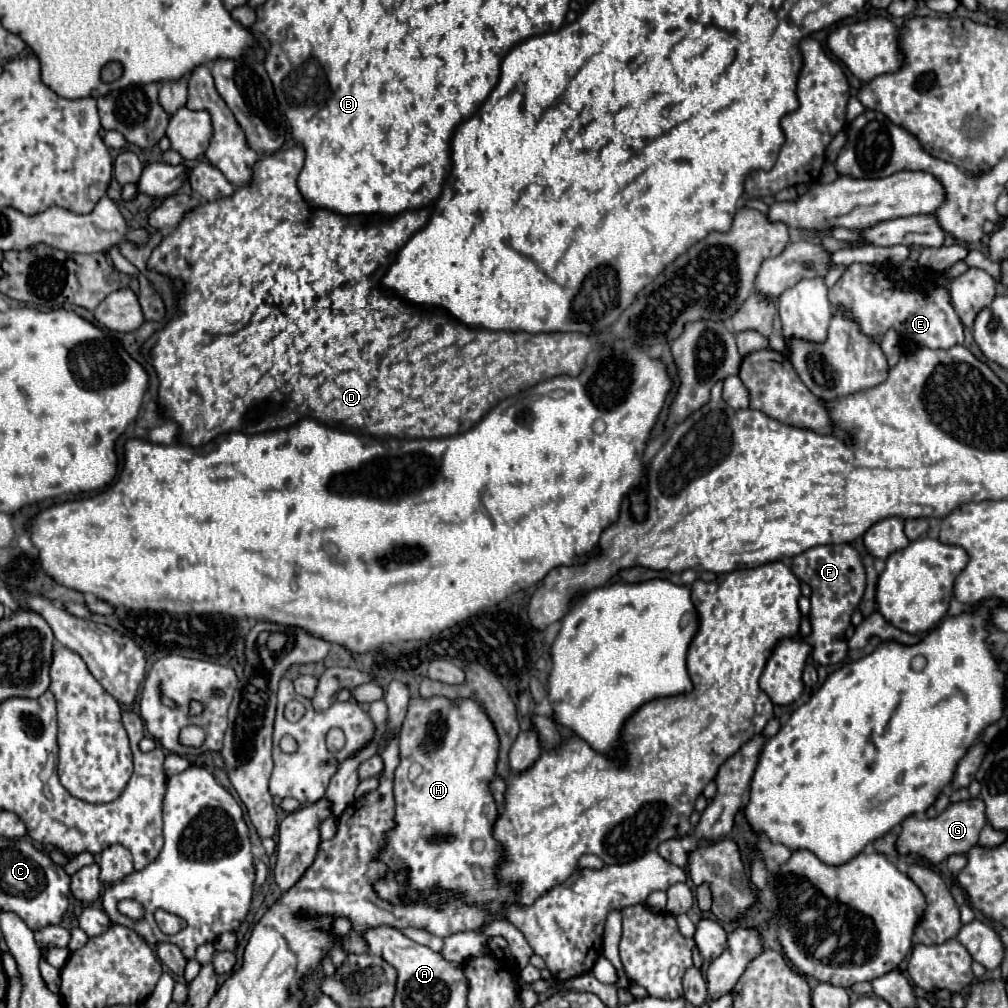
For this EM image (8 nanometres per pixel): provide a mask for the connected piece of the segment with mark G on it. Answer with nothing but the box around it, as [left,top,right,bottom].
[896,799,986,863]

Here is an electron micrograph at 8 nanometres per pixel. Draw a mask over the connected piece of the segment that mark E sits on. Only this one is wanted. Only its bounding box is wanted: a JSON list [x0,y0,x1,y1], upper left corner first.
[828,263,964,349]

